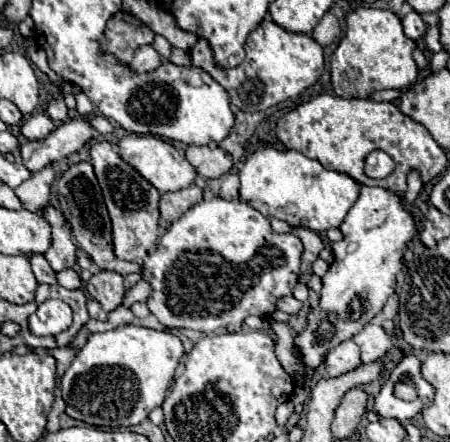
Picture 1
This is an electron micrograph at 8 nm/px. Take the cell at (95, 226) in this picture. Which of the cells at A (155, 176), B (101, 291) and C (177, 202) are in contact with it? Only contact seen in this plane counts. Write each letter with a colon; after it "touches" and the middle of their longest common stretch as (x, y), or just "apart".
A: apart
B: touches (111, 271)
C: apart

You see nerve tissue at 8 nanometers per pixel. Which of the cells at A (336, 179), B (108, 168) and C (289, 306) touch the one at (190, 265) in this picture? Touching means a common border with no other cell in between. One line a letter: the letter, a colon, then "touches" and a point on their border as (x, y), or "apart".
A: touches (246, 201)
B: touches (152, 249)
C: touches (280, 297)

